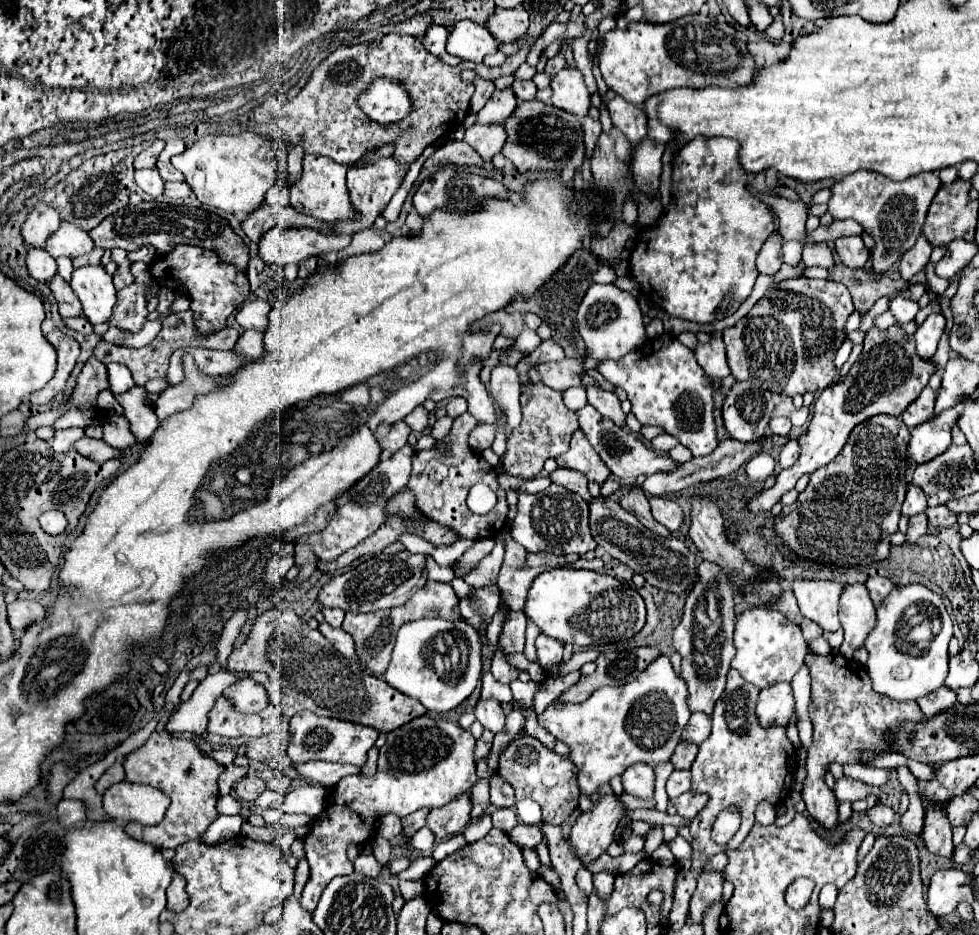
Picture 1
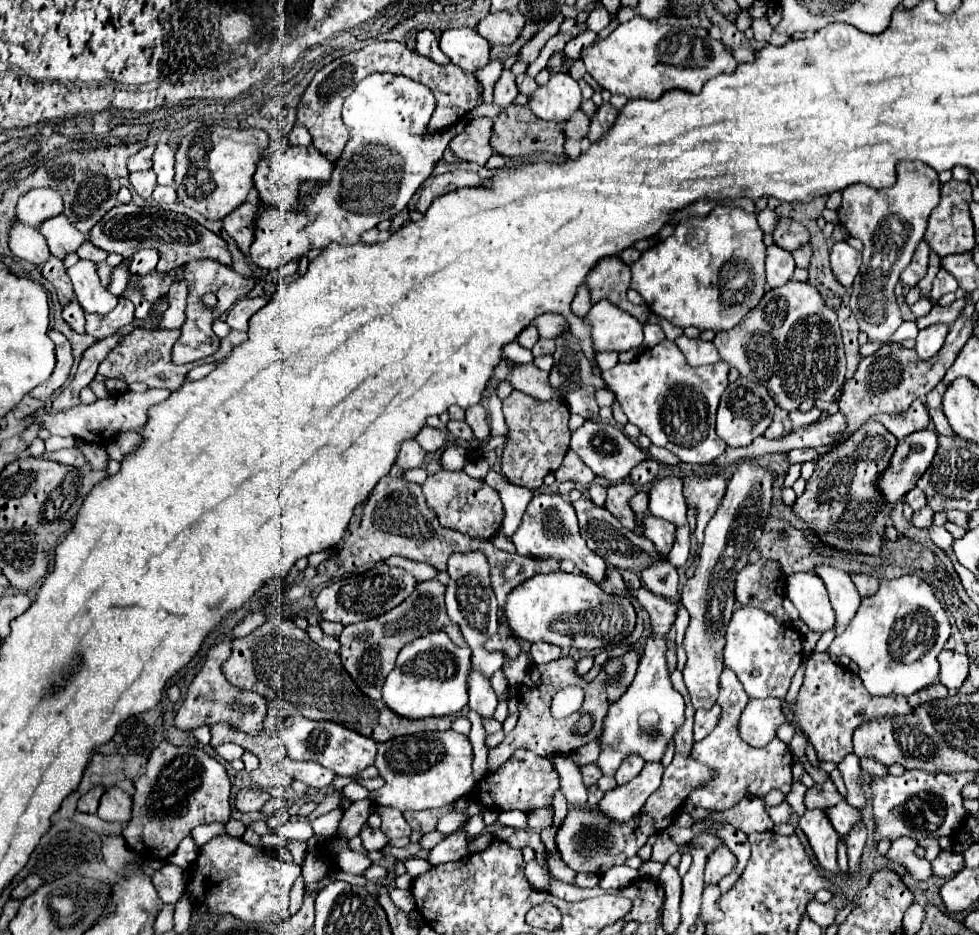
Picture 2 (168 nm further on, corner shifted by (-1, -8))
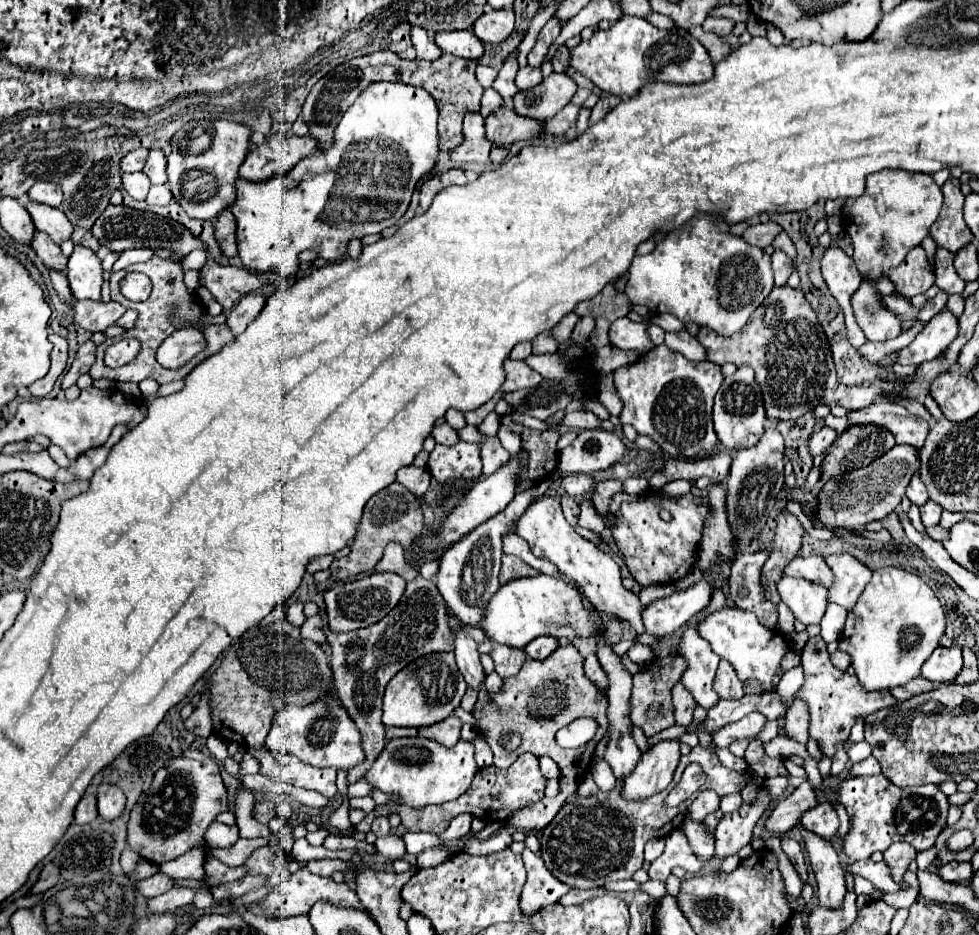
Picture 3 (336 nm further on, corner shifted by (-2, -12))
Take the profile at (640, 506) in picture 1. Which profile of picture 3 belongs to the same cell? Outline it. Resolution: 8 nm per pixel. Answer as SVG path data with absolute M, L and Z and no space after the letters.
M603 480L597 482L593 488L593 504L601 516L609 516L609 502L615 494L623 492L621 480Z

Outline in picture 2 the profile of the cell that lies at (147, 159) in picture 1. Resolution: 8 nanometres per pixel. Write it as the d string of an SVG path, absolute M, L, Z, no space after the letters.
M150 144L150 146L144 146L138 154L134 154L134 156L130 156L130 158L128 158L126 168L132 168L130 172L150 168L150 156L152 156L152 154L154 154L154 146L152 146L152 144Z

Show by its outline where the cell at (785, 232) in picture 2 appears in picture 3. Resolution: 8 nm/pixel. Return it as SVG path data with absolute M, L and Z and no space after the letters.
M773 220L761 224L761 222L755 222L753 226L749 226L745 232L743 232L743 238L753 244L753 246L759 246L759 248L767 248L773 244L775 236L781 232L783 228L779 228L779 224L775 224Z

